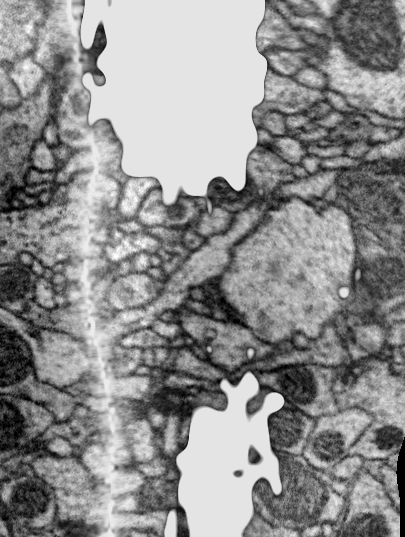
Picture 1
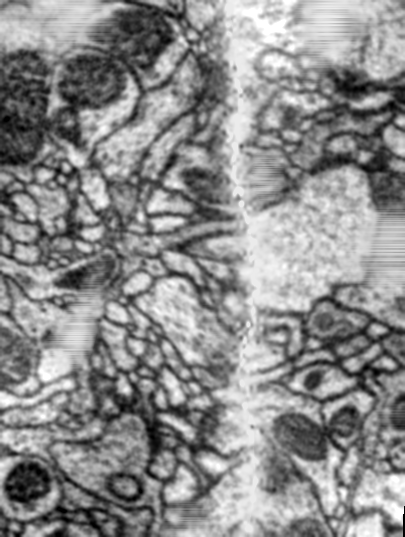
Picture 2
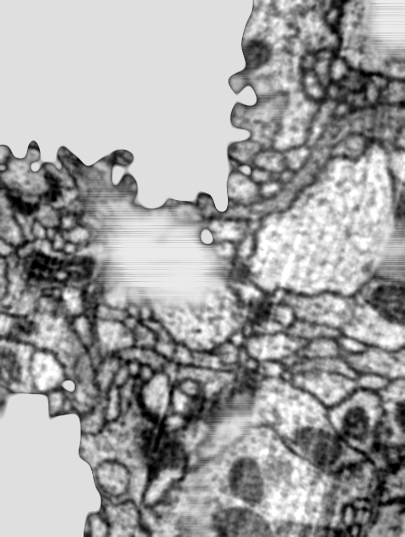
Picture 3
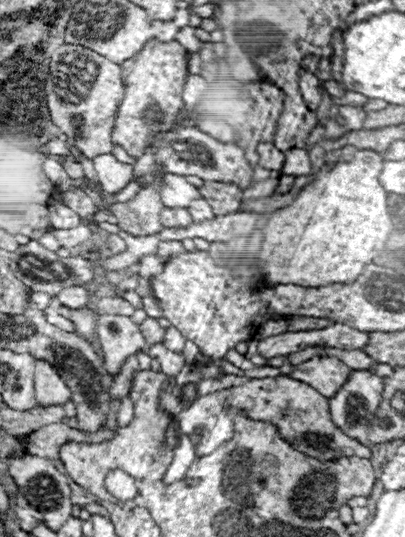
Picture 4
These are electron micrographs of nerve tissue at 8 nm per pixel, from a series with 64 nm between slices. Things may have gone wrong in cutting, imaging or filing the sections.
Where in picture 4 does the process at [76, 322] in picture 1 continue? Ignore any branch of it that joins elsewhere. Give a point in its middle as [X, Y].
[15, 297]

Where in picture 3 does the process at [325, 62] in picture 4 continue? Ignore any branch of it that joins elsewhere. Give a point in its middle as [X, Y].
[322, 63]

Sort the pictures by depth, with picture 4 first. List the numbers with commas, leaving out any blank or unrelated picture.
4, 3, 2, 1

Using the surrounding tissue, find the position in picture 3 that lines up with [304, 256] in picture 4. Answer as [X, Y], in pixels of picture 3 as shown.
[303, 260]

